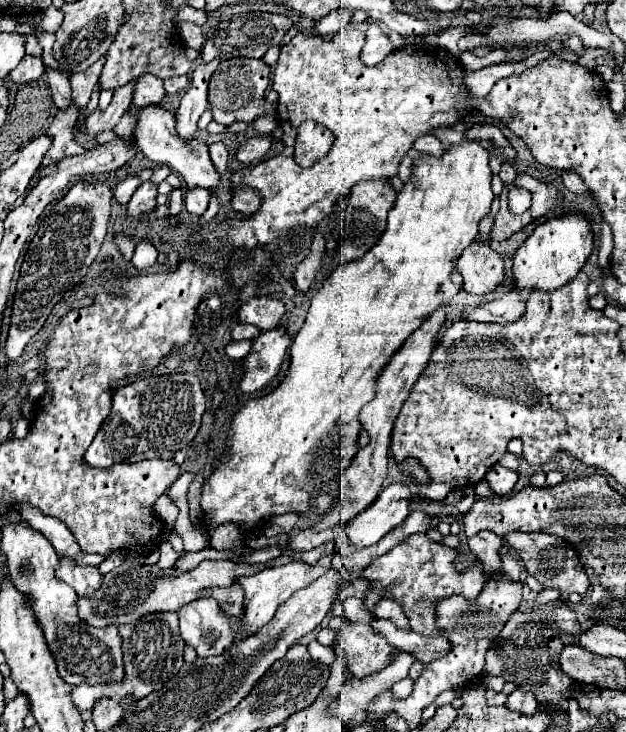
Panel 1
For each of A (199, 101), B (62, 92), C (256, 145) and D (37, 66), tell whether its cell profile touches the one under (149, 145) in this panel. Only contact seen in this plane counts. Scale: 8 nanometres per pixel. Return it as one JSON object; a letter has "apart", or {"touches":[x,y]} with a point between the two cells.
{"A":{"touches":[179,133]},"B":"apart","C":"apart","D":"apart"}

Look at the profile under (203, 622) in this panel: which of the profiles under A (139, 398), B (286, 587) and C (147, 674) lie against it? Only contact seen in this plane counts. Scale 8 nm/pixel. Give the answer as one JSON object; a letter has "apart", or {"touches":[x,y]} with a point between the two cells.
{"A":"apart","B":{"touches":[237,630]},"C":{"touches":[179,628]}}

